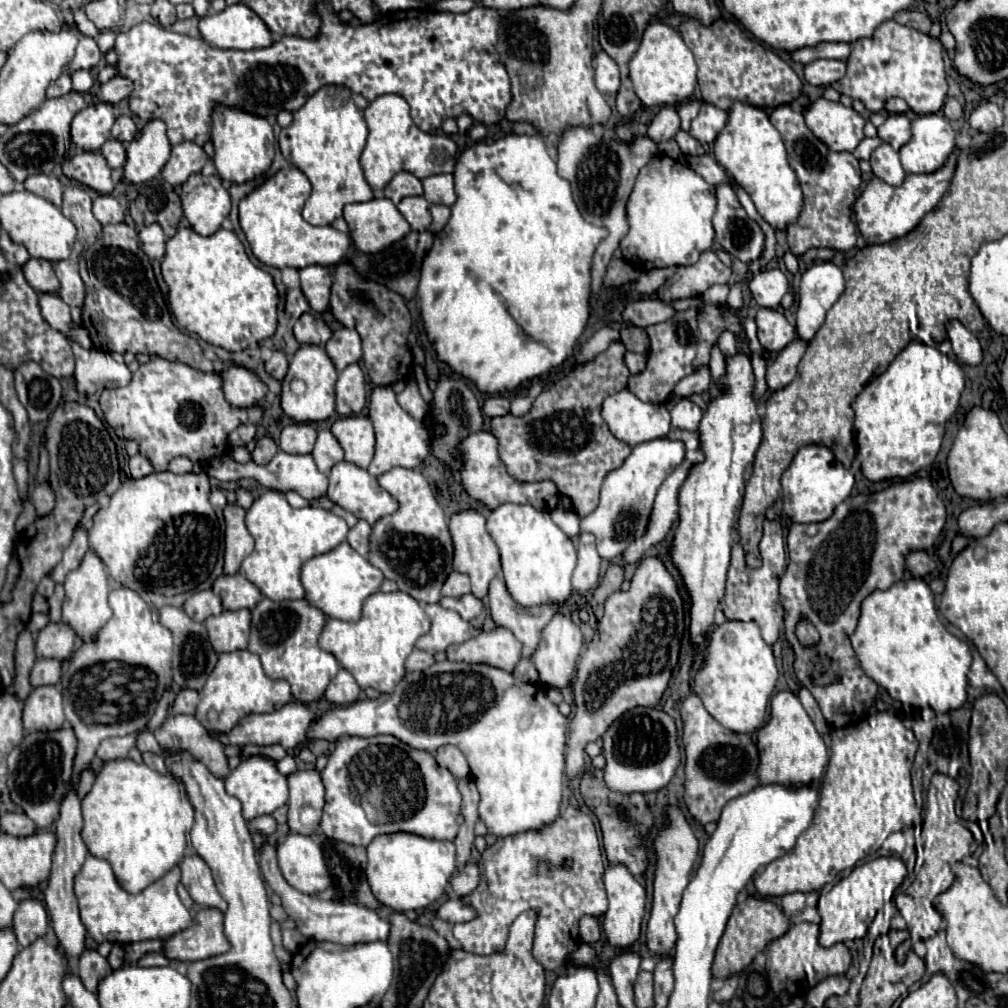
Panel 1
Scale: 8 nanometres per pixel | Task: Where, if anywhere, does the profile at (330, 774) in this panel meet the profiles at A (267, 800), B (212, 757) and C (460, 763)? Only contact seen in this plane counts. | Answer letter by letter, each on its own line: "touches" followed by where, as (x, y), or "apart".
A: apart
B: apart
C: touches (444, 767)

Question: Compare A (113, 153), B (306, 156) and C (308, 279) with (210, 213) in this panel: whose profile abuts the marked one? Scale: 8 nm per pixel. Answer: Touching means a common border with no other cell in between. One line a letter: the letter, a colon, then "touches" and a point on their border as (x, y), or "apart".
A: apart
B: apart
C: apart

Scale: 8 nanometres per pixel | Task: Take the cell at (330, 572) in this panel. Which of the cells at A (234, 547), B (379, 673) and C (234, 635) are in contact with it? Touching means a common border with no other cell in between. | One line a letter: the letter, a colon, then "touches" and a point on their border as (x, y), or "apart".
A: apart
B: touches (361, 612)
C: apart

